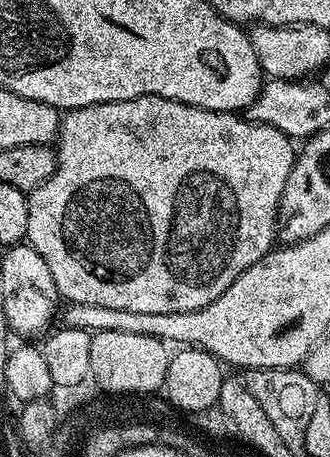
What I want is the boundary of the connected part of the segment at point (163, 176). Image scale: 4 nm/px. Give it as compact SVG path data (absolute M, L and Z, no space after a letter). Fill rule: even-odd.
M164 97L121 99L113 103L68 109L59 119L57 160L53 175L27 194L29 221L26 244L33 246L37 255L45 259L49 275L53 275L53 283L64 302L72 305L93 303L97 307L121 307L121 311L141 311L149 315L197 311L213 303L213 299L217 299L217 295L221 295L221 291L225 291L225 287L229 287L229 283L233 283L241 271L253 267L253 263L271 252L276 244L279 200L297 156L296 146L291 145L294 145L292 138L277 131L277 127L252 121L239 113L209 111Z

